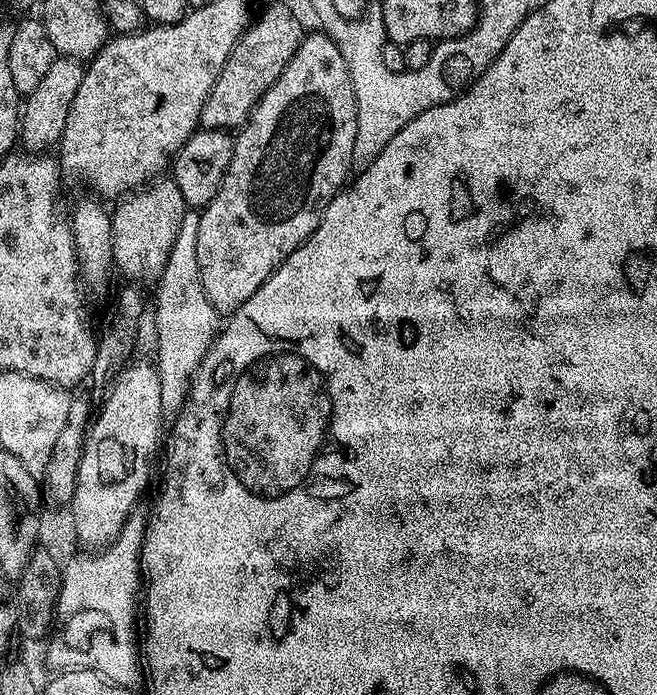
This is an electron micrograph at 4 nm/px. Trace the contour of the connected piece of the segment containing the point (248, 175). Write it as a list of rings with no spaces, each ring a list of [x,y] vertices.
[[[315,31],[309,36],[307,33],[301,39],[298,50],[294,50],[294,58],[290,58],[290,62],[284,67],[282,74],[274,82],[274,86],[270,86],[270,90],[266,90],[264,97],[257,102],[256,109],[248,115],[247,122],[239,129],[232,145],[230,166],[222,178],[218,194],[214,194],[211,202],[200,212],[198,270],[202,274],[202,290],[206,290],[206,298],[210,298],[210,306],[214,306],[214,310],[218,314],[237,312],[248,301],[250,294],[254,294],[254,290],[258,290],[258,286],[262,286],[262,282],[266,282],[266,278],[270,278],[272,271],[286,257],[294,254],[294,250],[298,250],[298,246],[302,246],[308,241],[310,234],[314,234],[326,206],[336,196],[337,191],[345,187],[346,181],[349,179],[348,172],[353,171],[352,155],[354,154],[354,134],[358,130],[358,110],[354,98],[354,86],[350,82],[350,70],[346,70],[346,58],[342,58],[342,50],[338,50],[338,46],[328,37],[327,32]]]

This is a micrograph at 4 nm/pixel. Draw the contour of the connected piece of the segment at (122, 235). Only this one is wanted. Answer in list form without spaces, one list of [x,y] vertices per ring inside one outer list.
[[[160,178],[125,195],[117,204],[120,205],[111,209],[112,264],[120,267],[128,278],[159,277],[166,266],[166,258],[170,258],[174,238],[178,238],[178,230],[182,230],[186,211],[182,190],[178,190],[175,180]]]

